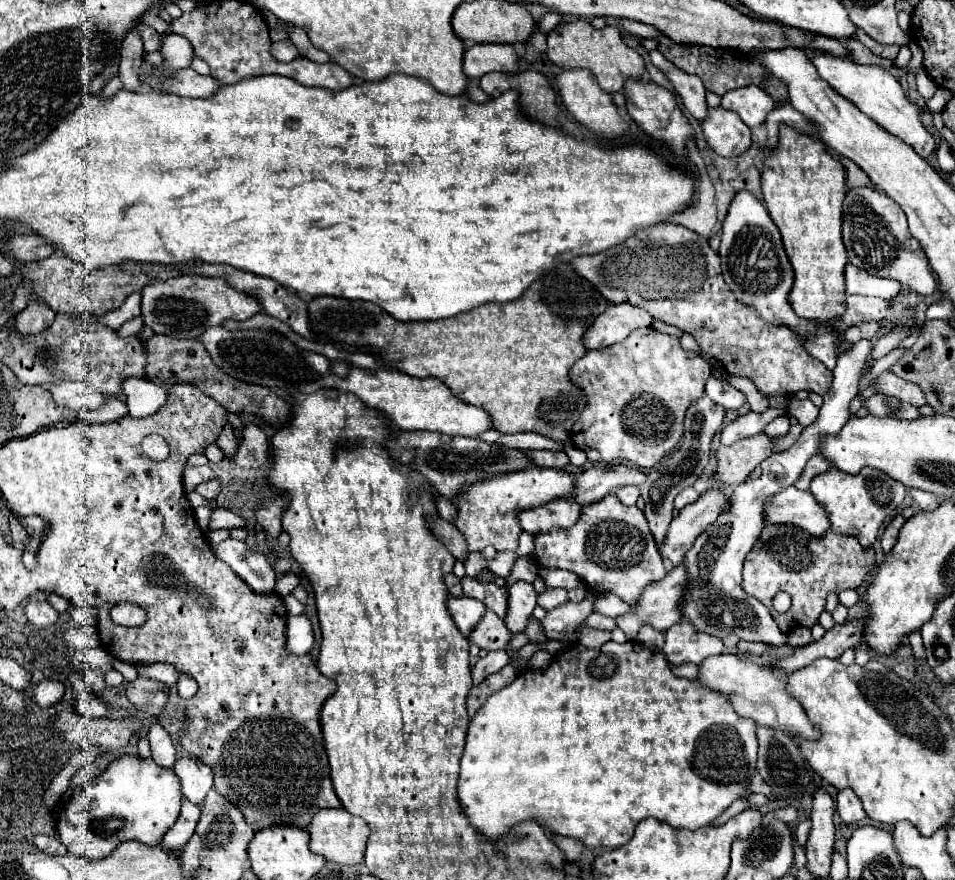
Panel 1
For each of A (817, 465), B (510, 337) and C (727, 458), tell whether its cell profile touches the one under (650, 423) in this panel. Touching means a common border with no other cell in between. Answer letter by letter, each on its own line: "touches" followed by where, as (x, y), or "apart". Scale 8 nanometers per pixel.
A: apart
B: touches (579, 388)
C: apart

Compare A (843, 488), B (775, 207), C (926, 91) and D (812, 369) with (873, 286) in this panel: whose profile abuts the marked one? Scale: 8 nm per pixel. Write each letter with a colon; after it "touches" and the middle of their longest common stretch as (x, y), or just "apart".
A: apart
B: touches (844, 279)
C: apart
D: apart

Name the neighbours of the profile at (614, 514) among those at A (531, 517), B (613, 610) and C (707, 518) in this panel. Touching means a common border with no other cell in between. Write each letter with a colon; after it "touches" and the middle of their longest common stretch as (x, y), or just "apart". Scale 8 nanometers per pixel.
A: touches (563, 527)
B: touches (616, 595)
C: touches (660, 555)

